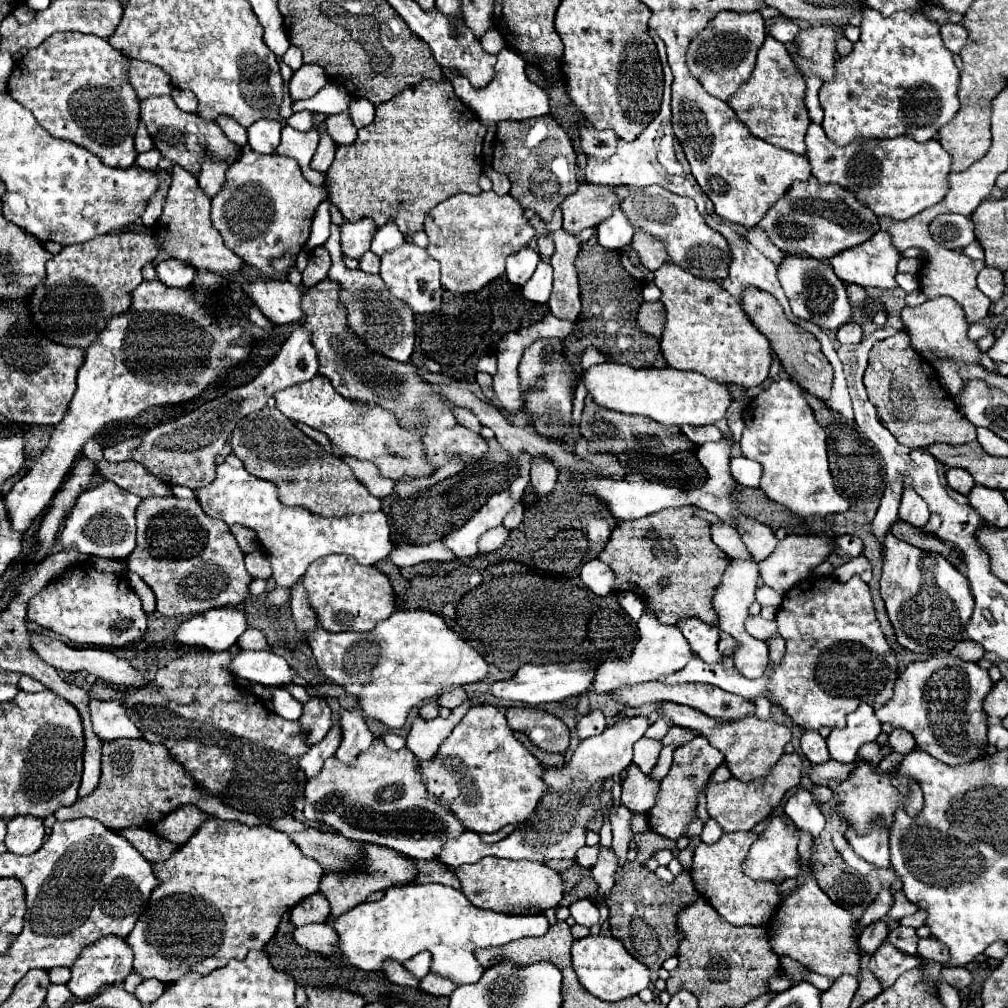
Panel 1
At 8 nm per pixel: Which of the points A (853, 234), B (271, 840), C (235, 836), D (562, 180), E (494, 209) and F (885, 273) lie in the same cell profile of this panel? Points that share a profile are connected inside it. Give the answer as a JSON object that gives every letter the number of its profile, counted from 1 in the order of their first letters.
{"A":1,"B":2,"C":2,"D":3,"E":4,"F":5}

